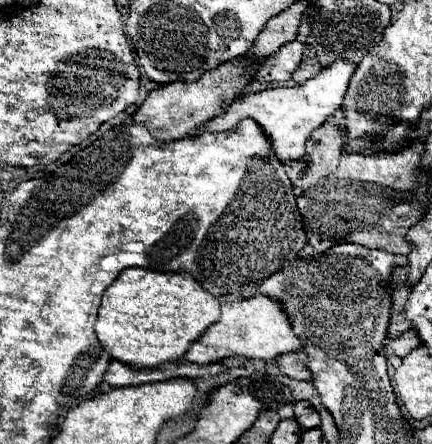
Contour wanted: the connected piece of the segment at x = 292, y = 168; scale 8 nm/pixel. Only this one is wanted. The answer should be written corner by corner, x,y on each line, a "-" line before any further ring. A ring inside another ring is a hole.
327,120
323,126
319,126
307,142
305,156
295,164
285,166
291,182
299,188
309,188
331,176
339,166
343,140
341,124

